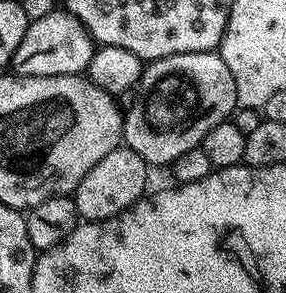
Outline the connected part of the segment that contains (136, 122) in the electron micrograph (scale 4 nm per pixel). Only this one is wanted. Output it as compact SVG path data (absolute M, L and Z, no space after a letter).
M217 50L176 53L172 57L147 62L142 68L142 76L138 78L134 97L134 104L130 108L127 106L124 111L122 137L125 146L140 153L147 165L172 165L180 157L184 157L188 149L201 147L204 137L208 137L208 133L212 133L216 125L227 122L238 107L236 81L232 81L232 73L228 73L228 65L224 65Z

